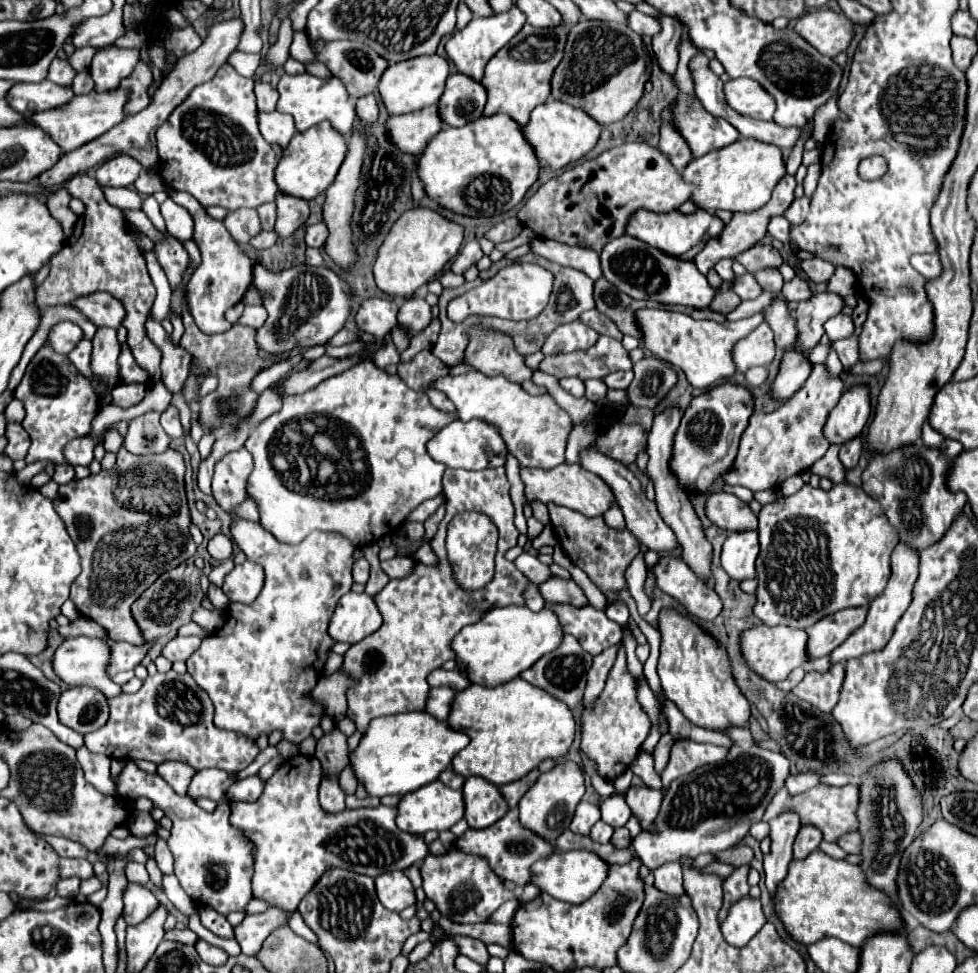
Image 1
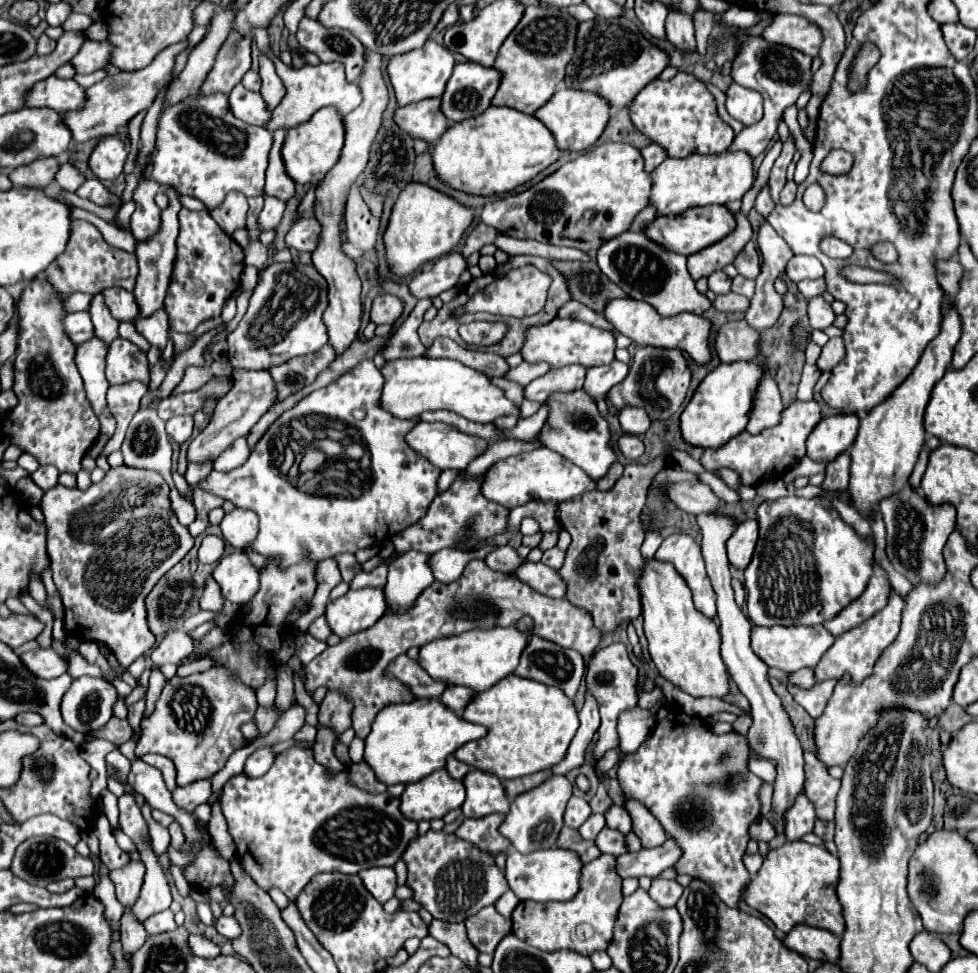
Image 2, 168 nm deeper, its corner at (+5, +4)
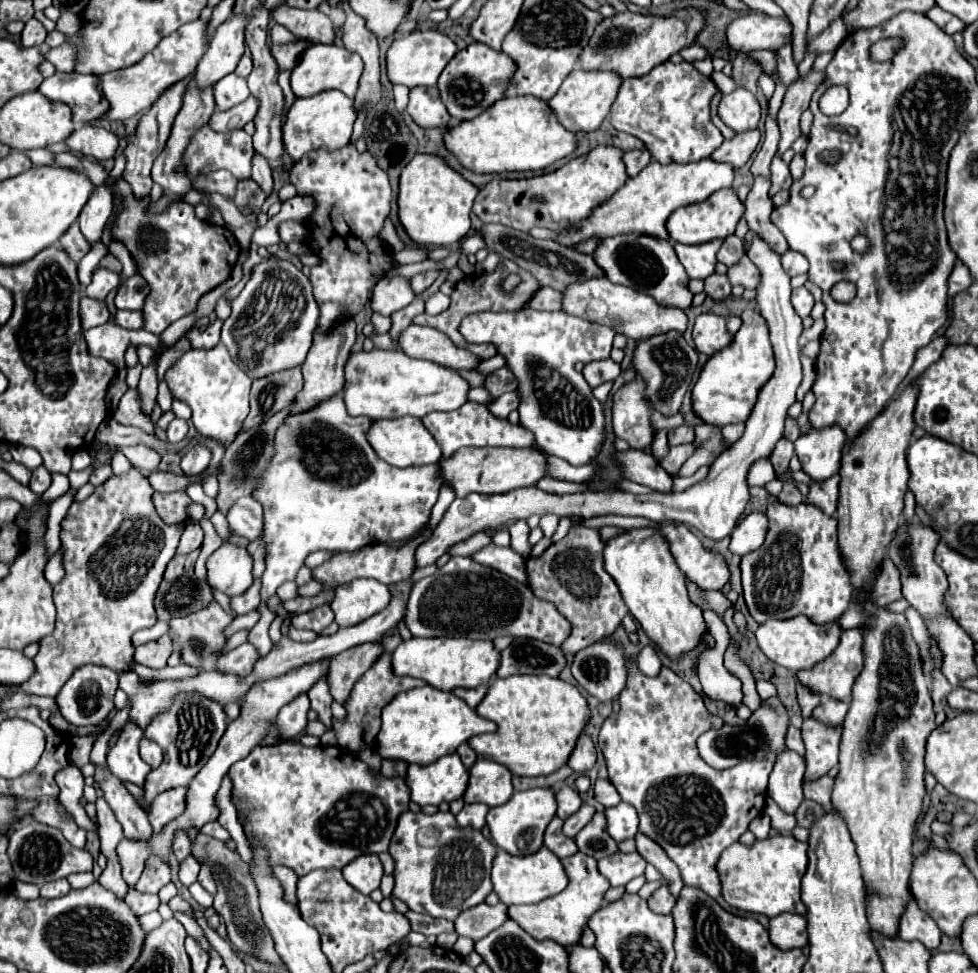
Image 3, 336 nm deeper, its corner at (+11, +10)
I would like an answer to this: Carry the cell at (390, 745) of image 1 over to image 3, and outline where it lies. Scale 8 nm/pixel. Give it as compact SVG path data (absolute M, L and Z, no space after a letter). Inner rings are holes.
M430 685L410 689L394 697L382 711L382 729L378 733L376 751L384 759L402 759L406 763L428 765L448 753L456 753L458 745L474 735L490 733L496 723L484 719L476 709L468 707L454 693L442 693L440 689L430 689Z

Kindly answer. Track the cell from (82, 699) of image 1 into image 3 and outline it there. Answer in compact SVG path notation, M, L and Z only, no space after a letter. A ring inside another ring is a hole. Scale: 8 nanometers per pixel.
M82 665L80 669L74 671L74 675L60 689L60 693L56 697L56 705L68 723L72 723L76 727L96 725L102 719L106 719L106 715L114 709L116 689L118 689L118 673L116 671L112 671L108 667L100 667L100 665Z

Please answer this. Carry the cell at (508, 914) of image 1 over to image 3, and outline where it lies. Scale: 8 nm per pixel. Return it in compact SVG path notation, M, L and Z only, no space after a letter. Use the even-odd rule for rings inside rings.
M480 903L472 909L466 909L460 913L460 917L454 921L456 933L462 937L470 937L474 941L486 937L490 931L498 929L506 921L506 905L498 903L496 907L490 907L486 903Z

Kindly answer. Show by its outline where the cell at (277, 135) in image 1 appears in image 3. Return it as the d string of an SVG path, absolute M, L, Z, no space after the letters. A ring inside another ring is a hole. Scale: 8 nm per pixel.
M234 73L222 77L218 83L214 83L212 91L214 91L214 101L216 101L218 111L226 111L226 109L246 101L246 97L250 95L246 79L238 77Z

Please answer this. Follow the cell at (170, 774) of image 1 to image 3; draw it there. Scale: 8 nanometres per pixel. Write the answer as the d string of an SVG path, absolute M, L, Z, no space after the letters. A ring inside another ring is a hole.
M142 737L140 741L140 757L152 767L156 769L162 763L162 749L156 741L150 741L148 737Z

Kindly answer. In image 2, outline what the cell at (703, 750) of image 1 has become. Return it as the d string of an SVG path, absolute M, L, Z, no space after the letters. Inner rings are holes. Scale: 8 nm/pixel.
M672 709L670 715L658 723L652 735L648 737L648 741L642 743L634 755L624 755L624 759L620 761L618 781L622 785L622 793L626 797L634 797L642 801L658 817L666 833L678 841L678 845L684 851L684 855L676 863L678 873L688 873L692 877L702 879L716 891L716 895L728 907L736 909L738 901L742 899L744 887L750 881L750 873L742 863L746 845L750 841L748 825L760 817L758 789L762 785L762 779L752 775L746 767L748 743L744 735L738 735L738 733L716 735L710 727L704 725L700 717L690 717L680 709ZM736 771L742 771L744 783L736 785L734 791L726 791L728 777Z

